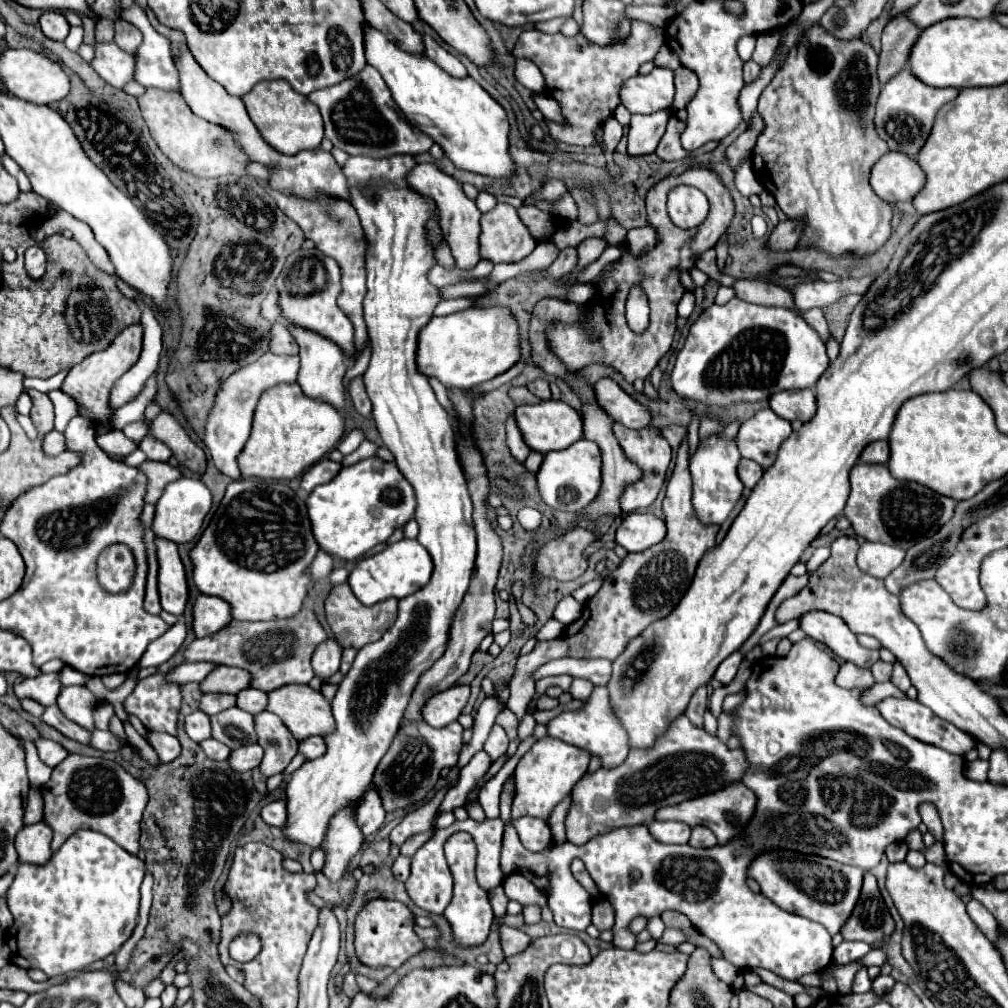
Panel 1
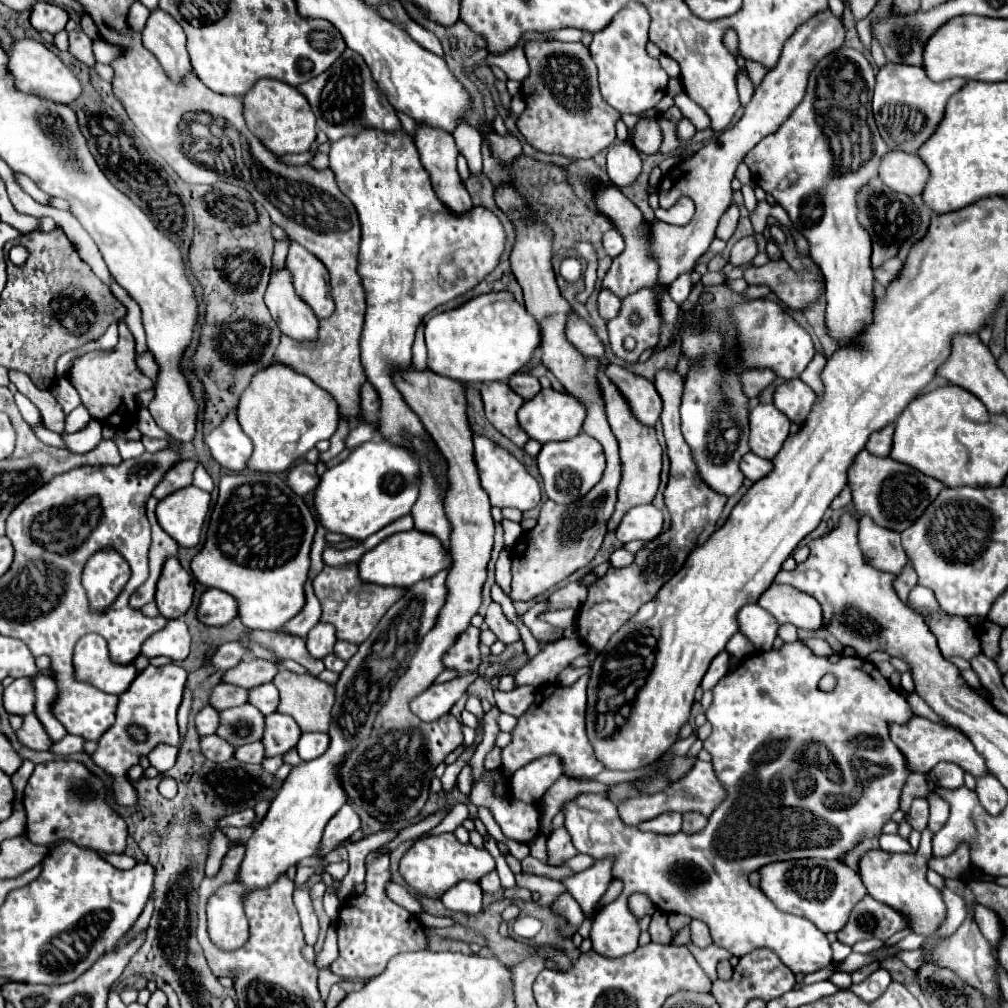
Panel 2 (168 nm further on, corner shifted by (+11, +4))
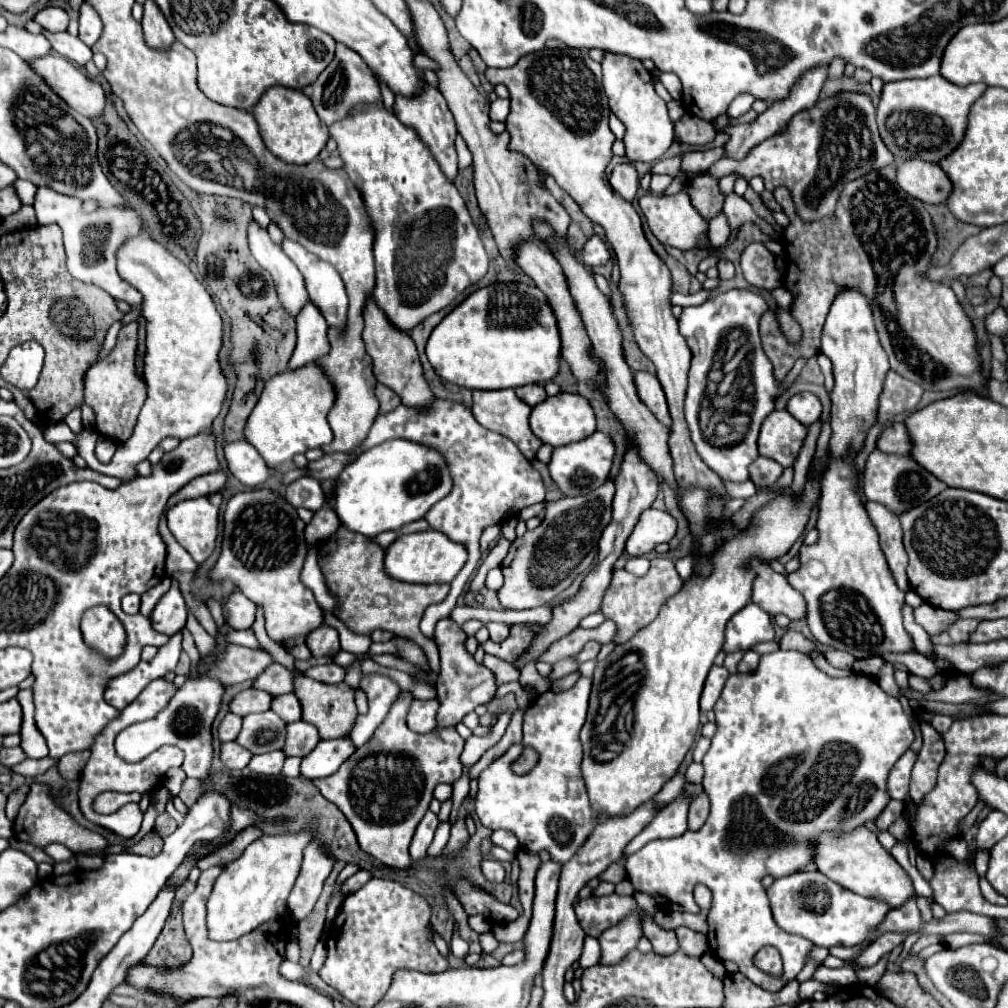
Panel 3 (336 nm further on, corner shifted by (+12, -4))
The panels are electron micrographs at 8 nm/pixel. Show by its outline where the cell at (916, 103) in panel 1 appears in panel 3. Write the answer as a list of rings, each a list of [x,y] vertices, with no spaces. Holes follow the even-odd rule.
[[[943,76],[885,84],[877,110],[877,124],[885,146],[897,160],[923,158],[925,162],[939,164],[961,144],[967,130],[969,108],[987,88],[987,84],[957,86]]]

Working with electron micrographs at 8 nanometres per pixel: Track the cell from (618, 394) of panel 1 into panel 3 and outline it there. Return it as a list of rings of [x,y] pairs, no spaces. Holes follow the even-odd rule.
[[[635,372],[635,382],[637,382],[639,396],[649,406],[649,410],[659,418],[659,422],[669,426],[671,422],[669,422],[667,400],[665,400],[665,392],[663,392],[663,386],[657,380],[657,376],[649,374],[649,372]]]

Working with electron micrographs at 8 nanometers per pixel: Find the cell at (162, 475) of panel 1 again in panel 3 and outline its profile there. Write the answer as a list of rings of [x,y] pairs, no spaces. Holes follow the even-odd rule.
[[[213,472],[213,474],[207,474],[207,476],[199,476],[191,484],[183,486],[183,490],[173,494],[167,504],[175,506],[175,504],[179,504],[183,500],[217,494],[217,492],[221,492],[225,488],[225,484],[227,484],[227,474],[225,472]]]

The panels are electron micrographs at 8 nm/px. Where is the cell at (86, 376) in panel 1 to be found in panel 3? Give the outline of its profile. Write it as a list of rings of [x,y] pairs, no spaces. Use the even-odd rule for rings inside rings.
[[[137,322],[121,328],[115,348],[107,358],[95,362],[85,374],[85,404],[93,406],[97,414],[97,430],[111,440],[125,442],[135,428],[141,406],[147,398],[147,386],[135,372],[135,350],[137,350]]]

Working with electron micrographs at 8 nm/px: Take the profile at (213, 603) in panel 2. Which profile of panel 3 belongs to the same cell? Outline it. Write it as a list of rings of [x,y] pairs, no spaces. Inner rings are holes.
[[[241,592],[231,594],[223,606],[223,614],[227,622],[231,622],[233,630],[247,630],[255,622],[255,602],[251,602]]]

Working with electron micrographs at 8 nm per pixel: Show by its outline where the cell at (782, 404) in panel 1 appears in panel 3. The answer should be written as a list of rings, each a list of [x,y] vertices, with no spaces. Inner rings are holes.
[[[803,392],[803,394],[797,394],[797,396],[793,396],[793,398],[789,400],[787,410],[789,410],[799,422],[803,422],[805,426],[809,426],[809,424],[813,424],[813,422],[817,422],[817,420],[821,418],[823,404],[821,404],[821,400],[819,400],[815,394]]]

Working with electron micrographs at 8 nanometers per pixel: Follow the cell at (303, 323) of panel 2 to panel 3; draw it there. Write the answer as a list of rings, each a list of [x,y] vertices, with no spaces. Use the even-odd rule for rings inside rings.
[[[255,220],[249,222],[249,248],[255,260],[271,272],[277,294],[279,298],[283,298],[283,306],[287,306],[287,312],[297,316],[309,298],[305,290],[305,280],[297,266],[283,252],[281,244],[275,244],[269,238],[269,232],[261,228]]]

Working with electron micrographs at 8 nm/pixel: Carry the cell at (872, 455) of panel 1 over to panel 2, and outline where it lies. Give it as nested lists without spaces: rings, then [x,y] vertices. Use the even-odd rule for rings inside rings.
[[[888,424],[884,430],[872,432],[864,448],[876,456],[888,456],[892,448],[892,434],[894,434],[894,424]]]

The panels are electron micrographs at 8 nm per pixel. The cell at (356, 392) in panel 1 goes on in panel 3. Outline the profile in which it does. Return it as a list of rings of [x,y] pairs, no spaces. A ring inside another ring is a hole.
[[[377,384],[377,390],[375,390],[379,402],[381,402],[381,408],[379,408],[379,414],[387,414],[391,410],[395,410],[399,404],[401,404],[401,398],[387,386],[383,384]]]

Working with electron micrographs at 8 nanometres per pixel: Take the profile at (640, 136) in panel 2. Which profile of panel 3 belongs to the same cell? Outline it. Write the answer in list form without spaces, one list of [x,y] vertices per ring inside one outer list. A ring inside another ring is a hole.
[[[605,54],[603,60],[603,88],[609,98],[609,108],[617,114],[617,118],[627,126],[625,132],[625,148],[629,162],[653,162],[661,158],[675,140],[675,126],[667,114],[667,104],[657,96],[653,84],[655,78],[643,64],[635,58],[627,58],[625,54]]]

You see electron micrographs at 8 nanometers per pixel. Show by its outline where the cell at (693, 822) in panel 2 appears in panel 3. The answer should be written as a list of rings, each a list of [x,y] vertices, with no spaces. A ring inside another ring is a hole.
[[[705,792],[699,794],[699,798],[695,798],[691,802],[691,810],[689,810],[689,828],[691,830],[699,830],[705,820],[709,816],[709,796]]]

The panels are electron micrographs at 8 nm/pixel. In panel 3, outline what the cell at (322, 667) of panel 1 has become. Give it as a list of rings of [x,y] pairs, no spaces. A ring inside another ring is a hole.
[[[323,624],[319,628],[315,628],[307,638],[305,644],[309,646],[311,654],[315,658],[319,656],[335,656],[341,648],[339,648],[339,634],[335,628]]]

